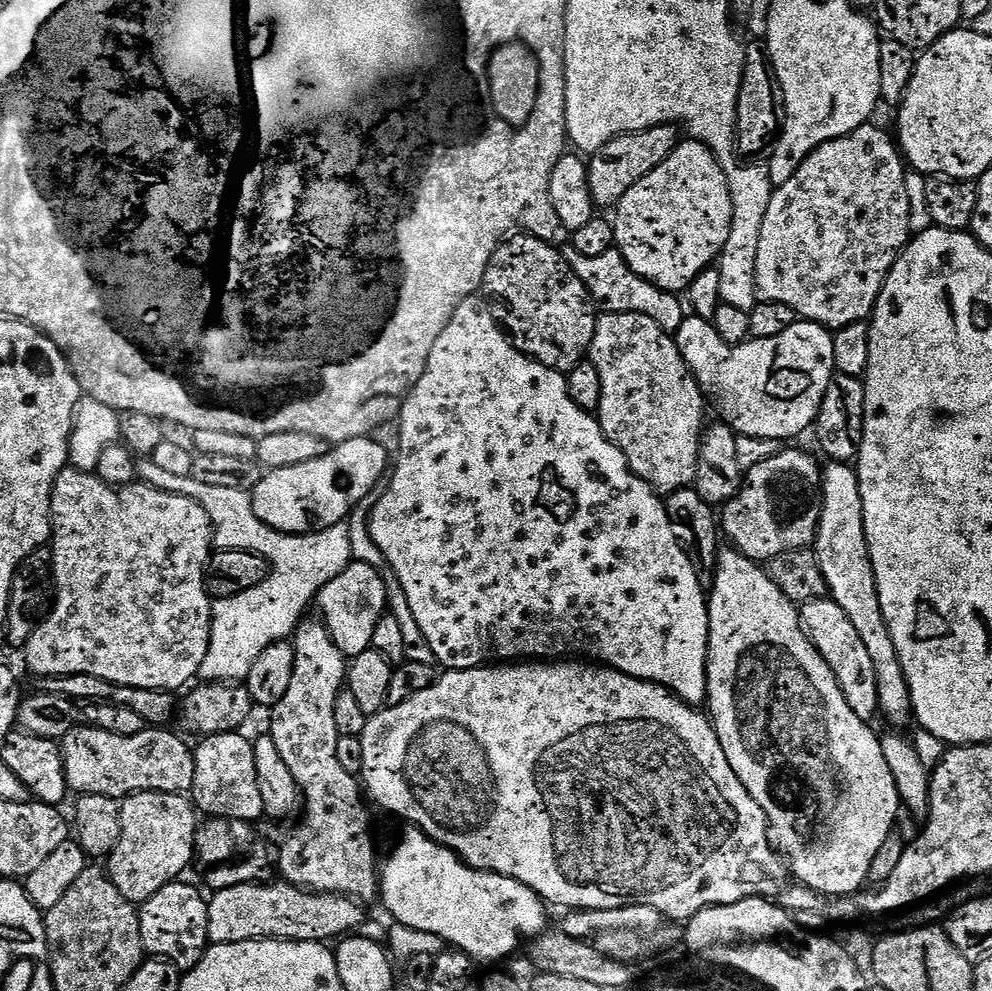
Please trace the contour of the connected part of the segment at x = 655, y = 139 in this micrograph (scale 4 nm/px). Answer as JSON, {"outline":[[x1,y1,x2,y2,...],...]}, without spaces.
{"outline":[[656,124,641,132,625,132,622,136,606,141,597,152,591,153,587,166,593,205,597,209,611,209,619,204,630,186,638,183,676,149,678,135,675,131,677,129,671,124]]}

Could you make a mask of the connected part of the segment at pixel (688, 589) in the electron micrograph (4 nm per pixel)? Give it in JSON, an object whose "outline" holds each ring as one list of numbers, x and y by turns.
{"outline":[[472,303,459,304,454,310,450,322,444,327,442,334,438,334,438,338,434,342,434,350,430,350,430,358,426,362,426,370,422,374,422,378,418,378,416,385,412,387,407,396,403,397,402,403,399,405,400,457,397,460,395,457,390,479,387,481,382,498,374,506,372,518,368,522,378,550,382,550,389,569,398,578,402,590,406,590,406,602,410,602,410,610,414,610,414,622,418,622,418,630,422,630,426,648,429,648,436,655,437,661,435,660,435,663,437,665,445,664,443,666,445,669,457,672,467,668,483,668,493,662,524,662,529,658,587,658,589,661,599,662,601,665,612,668,615,672,621,672,639,680,648,680,652,684,661,684,669,692,676,693,686,704,703,705,708,699,708,601,706,589,700,585,700,579,687,552,674,534,674,526,664,508,664,500,661,499,655,488,651,488,646,481,633,474,622,450,618,450,618,446,614,446,614,442,610,442,606,438,599,419,593,413,584,412,572,401,568,393,568,381,565,373,556,372,553,368,547,368,545,364,538,363,531,356,524,355,506,335,491,311,484,309,483,312,478,305]]}

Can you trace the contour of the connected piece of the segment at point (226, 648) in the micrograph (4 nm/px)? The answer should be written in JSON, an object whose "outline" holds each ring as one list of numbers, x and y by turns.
{"outline":[[144,462,139,465,141,481,170,494,182,494,194,498,210,514,217,549,246,550,264,557,268,562,268,577,258,586,242,594,234,594,218,600,212,606,212,637,206,658,200,667,199,679,204,682,244,682,250,674,250,666,270,646,279,640,288,640,305,619,308,603,315,601,323,590,342,570,353,563,350,546,350,530,347,523,335,524,321,532,305,536,286,536,275,532,266,522,254,514,252,497,240,488,228,484,207,484,196,480,195,475,166,474,157,464]]}

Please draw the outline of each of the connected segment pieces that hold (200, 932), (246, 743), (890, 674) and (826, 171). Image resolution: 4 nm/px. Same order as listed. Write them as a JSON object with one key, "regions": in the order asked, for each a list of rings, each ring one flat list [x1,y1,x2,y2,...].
{"regions":[[[173,882,162,886,154,898,139,905,142,946,149,957,166,960,181,973,198,966,204,951,210,947,208,939,208,900,192,884]],[[239,731,217,732,215,736,203,737,200,745,195,745,194,786,190,799,197,813,205,817,253,822,264,816,258,778,254,774,252,740,240,735,244,734]],[[828,462,822,468,822,514,816,531,814,551,818,566,822,566,822,578,826,578,828,596,850,618,854,630,862,638,874,666,874,678,878,678,879,715,885,716,896,730,903,729,907,720,913,719,910,686,898,662,898,650,894,650,894,638,890,638,890,626,882,614,882,602,878,598,878,582,874,578,874,566,866,542,862,490,856,469,848,462]],[[872,122,863,124,858,130,839,136,836,140,826,142,809,152,808,157,798,166,798,170,794,170,790,179,773,191,772,196,762,208,764,217,761,222,761,232,758,234,757,258,754,262,757,297,761,301,782,302,782,306,790,306,790,310,794,310,799,319,813,320,815,324,821,324,829,330,850,326,859,320,867,321,871,317,884,280,894,266,900,249,908,243,910,233,913,231,914,218,910,214,912,199,906,198,905,161,902,159,897,141,893,137,891,140,882,129,875,128,874,125,875,123]]]}

